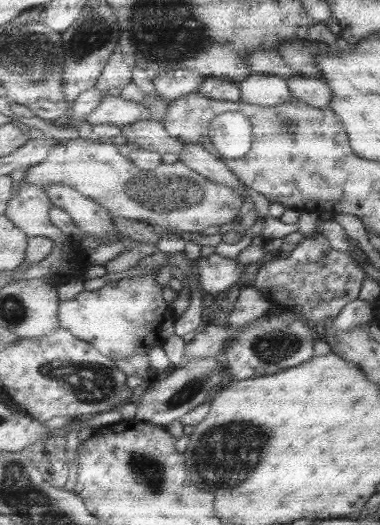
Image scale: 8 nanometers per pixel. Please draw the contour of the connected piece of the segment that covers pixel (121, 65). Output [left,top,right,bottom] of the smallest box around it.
[95,50,135,97]

